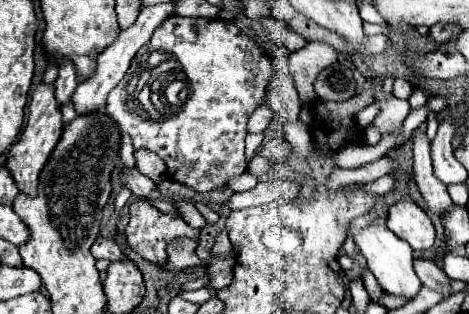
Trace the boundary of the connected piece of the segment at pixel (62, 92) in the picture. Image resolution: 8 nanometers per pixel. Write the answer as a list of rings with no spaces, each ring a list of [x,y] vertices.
[[[60,59],[58,65],[60,65],[60,73],[58,73],[58,79],[56,79],[54,87],[56,87],[58,107],[62,109],[72,99],[72,93],[74,93],[74,87],[78,85],[78,81],[76,81],[74,65],[68,59]]]

